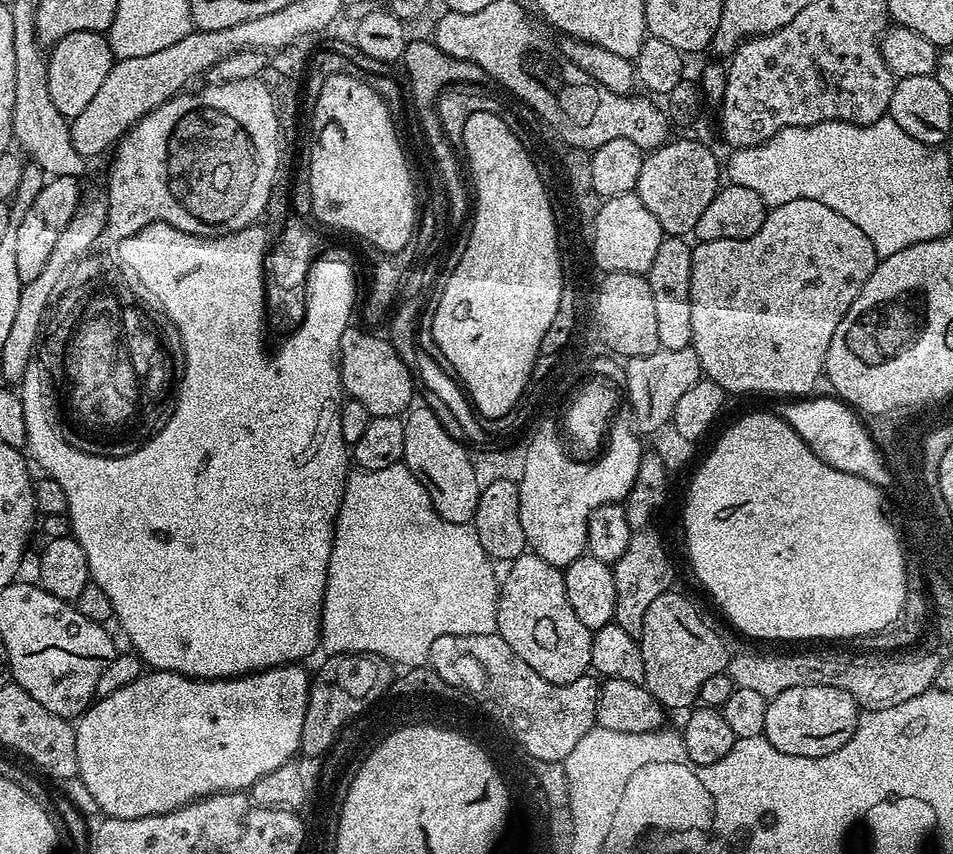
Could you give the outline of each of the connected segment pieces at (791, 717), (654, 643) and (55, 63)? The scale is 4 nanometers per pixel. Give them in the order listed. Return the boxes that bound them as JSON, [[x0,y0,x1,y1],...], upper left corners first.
[[763,686,861,758],[638,590,730,710],[46,32,114,118]]

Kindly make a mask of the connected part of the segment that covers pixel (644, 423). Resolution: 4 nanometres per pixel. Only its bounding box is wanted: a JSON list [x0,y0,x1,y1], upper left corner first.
[622,346,702,433]

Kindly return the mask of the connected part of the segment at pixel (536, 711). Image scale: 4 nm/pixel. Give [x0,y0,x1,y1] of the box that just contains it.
[448,632,600,766]

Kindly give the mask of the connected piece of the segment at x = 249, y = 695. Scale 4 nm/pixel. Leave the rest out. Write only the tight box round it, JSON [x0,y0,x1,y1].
[75,663,310,820]

